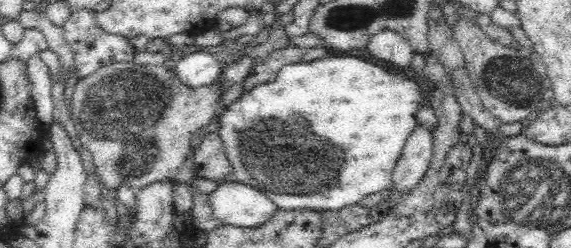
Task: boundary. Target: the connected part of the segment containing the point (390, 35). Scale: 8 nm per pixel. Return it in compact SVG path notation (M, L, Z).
M392 30L379 31L368 40L365 47L370 55L397 71L410 67L413 59L414 49L401 35Z

